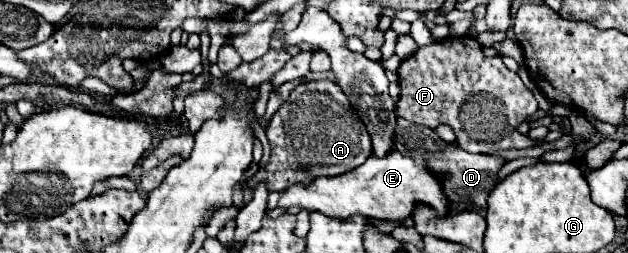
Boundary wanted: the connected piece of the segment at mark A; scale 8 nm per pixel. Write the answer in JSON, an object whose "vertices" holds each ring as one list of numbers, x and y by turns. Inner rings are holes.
{"vertices":[[331,80,299,84,275,112,265,132,271,144,271,158,249,178,251,190,259,182,265,182,269,192,279,192,293,184,307,186,319,176,341,176,361,166,373,154,365,124,355,118,347,96]]}

